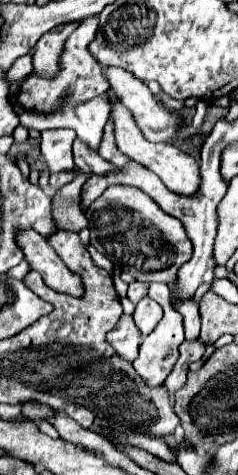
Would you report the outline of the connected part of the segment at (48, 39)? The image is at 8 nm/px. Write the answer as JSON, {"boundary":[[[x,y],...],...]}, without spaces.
{"boundary":[[[64,23],[60,27],[50,29],[48,33],[44,33],[40,37],[40,41],[36,43],[36,51],[34,51],[34,71],[40,71],[42,75],[54,75],[56,73],[56,59],[60,55],[60,47],[64,45],[64,39],[68,39],[68,35],[72,31],[76,31],[80,27],[80,23]]]}

